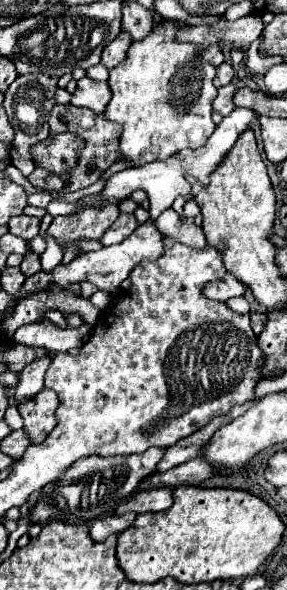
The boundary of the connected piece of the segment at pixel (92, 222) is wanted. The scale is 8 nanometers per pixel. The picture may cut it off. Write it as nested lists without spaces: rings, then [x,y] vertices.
[[[83,203],[83,209],[71,217],[55,217],[49,233],[61,247],[73,239],[99,239],[107,227],[119,217],[119,205],[107,205],[103,209]]]

